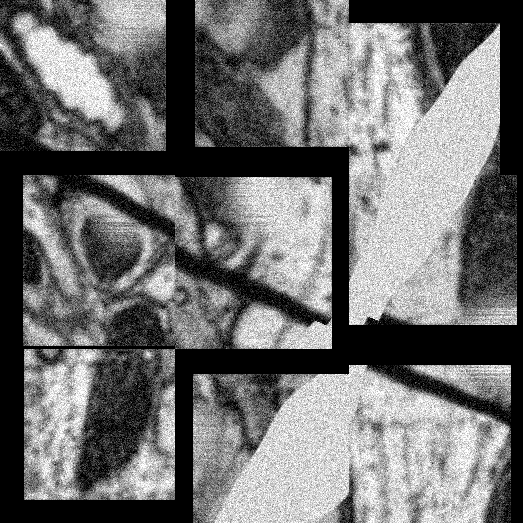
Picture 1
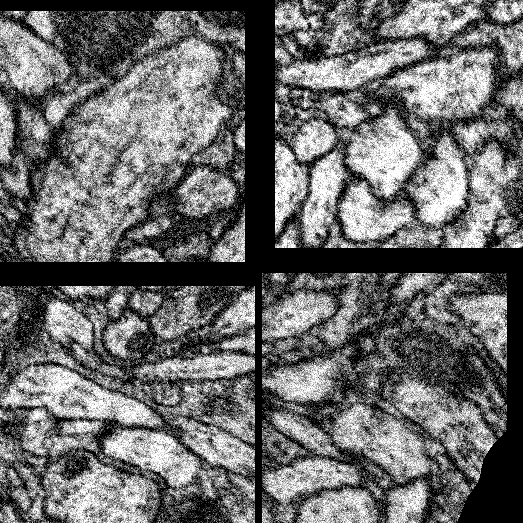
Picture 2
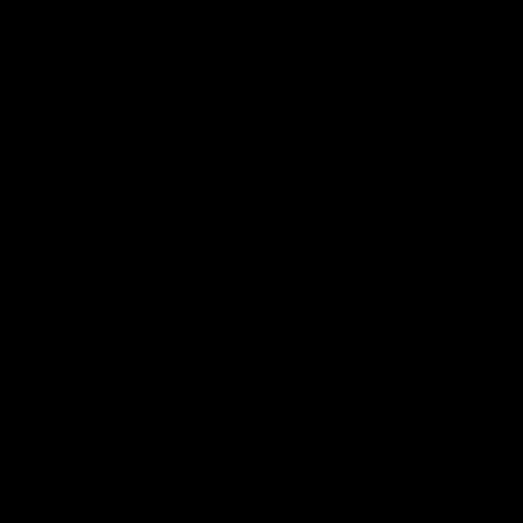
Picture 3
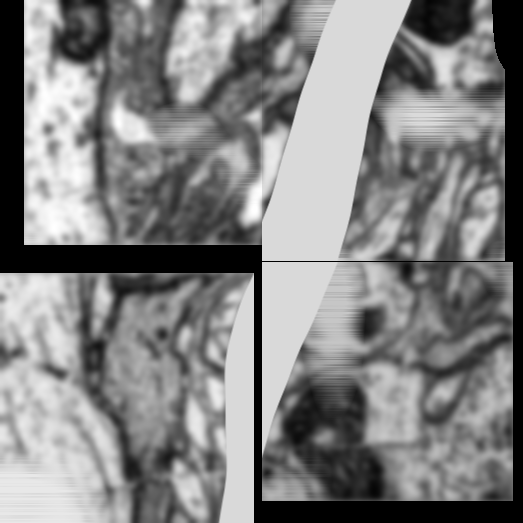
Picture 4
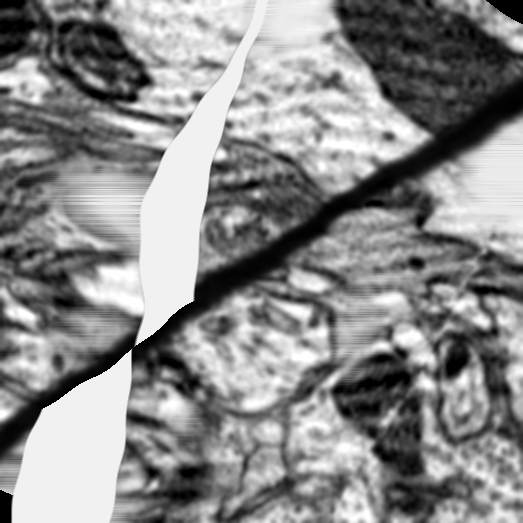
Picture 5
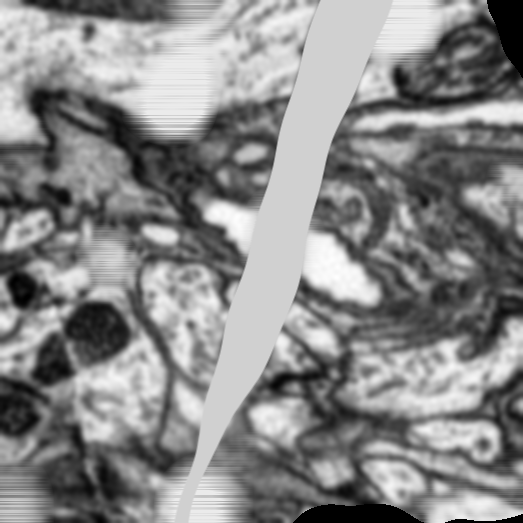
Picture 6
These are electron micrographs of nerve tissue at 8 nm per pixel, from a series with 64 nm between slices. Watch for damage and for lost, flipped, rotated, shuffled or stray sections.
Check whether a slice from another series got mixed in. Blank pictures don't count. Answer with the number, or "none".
2

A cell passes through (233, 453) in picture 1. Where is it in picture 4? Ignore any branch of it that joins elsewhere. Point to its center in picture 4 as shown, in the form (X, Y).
(188, 487)

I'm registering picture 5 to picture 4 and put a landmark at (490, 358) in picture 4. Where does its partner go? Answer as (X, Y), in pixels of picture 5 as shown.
(245, 522)

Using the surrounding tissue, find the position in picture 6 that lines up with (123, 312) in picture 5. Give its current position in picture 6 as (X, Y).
(372, 312)

